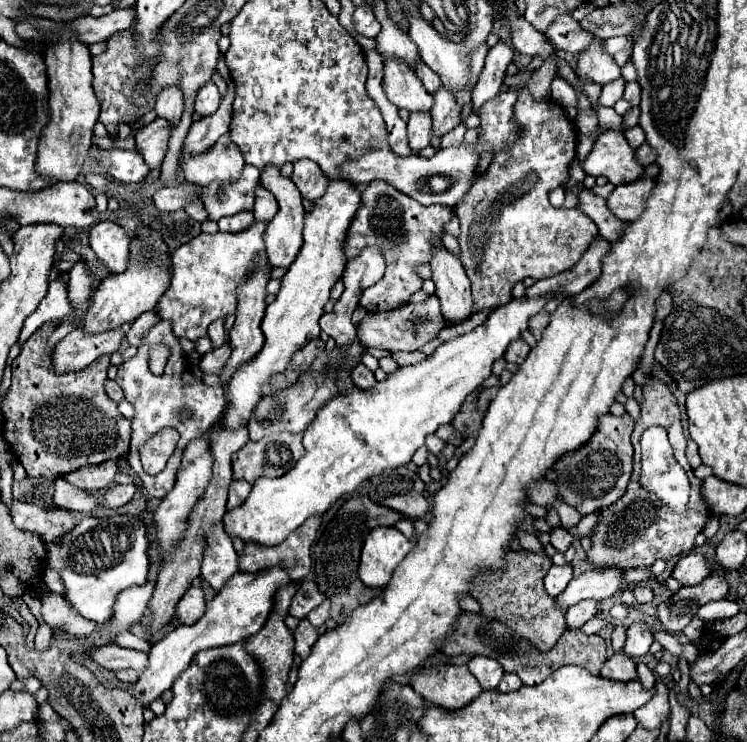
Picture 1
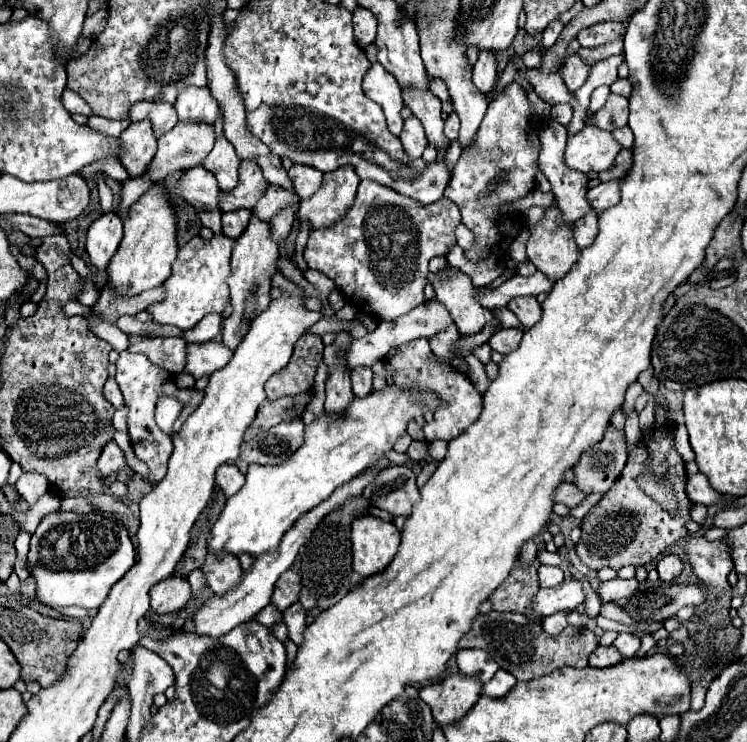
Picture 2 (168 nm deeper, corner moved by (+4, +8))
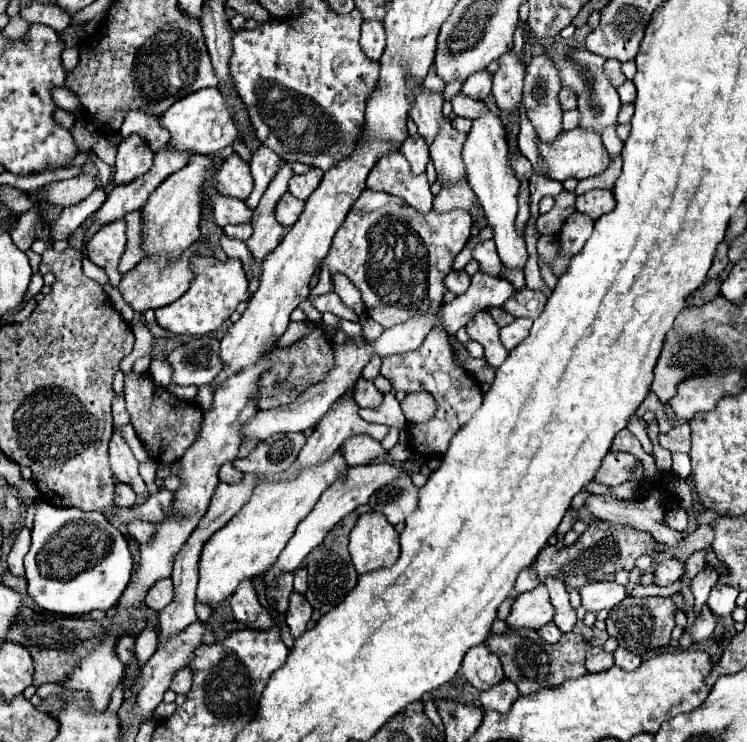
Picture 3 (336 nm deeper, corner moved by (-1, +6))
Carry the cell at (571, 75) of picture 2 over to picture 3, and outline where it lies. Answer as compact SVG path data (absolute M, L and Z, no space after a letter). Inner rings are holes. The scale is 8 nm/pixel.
M563 87L563 89L561 89L559 101L561 101L561 109L563 109L563 111L569 111L569 109L575 109L575 107L577 107L577 95L575 95L575 91L571 91L569 87Z

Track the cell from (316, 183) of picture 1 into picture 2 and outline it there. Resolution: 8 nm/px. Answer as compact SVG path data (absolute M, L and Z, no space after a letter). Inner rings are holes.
M292 165L288 177L294 185L294 191L300 195L300 199L312 197L322 185L322 173L308 165Z

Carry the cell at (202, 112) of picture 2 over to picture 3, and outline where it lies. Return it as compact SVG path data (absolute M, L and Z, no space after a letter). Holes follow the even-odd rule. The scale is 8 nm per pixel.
M215 87L199 89L179 99L175 105L171 105L171 109L167 109L167 113L163 113L161 125L171 131L171 145L183 151L199 151L201 155L213 155L215 151L231 145L237 139L233 117Z

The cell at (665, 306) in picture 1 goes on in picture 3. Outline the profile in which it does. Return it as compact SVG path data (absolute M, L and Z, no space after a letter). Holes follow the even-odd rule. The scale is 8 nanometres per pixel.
M721 243L719 247L717 247L717 253L715 253L715 259L713 259L713 267L711 267L711 271L709 271L709 277L719 277L725 269L727 269L727 265L729 265L729 259L727 259L727 243Z

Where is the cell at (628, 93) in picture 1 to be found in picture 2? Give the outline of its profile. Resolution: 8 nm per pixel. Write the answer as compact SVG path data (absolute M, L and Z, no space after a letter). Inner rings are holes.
M618 79L616 83L610 85L610 91L616 93L616 95L622 95L622 97L630 97L630 93L632 93L632 85L630 85L628 79Z

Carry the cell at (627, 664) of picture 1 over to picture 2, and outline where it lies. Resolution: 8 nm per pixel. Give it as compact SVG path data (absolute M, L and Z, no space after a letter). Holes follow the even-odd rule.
M598 645L594 653L590 653L590 659L588 659L590 667L598 667L598 669L616 665L620 661L622 661L622 655L614 647L602 647L602 645Z

